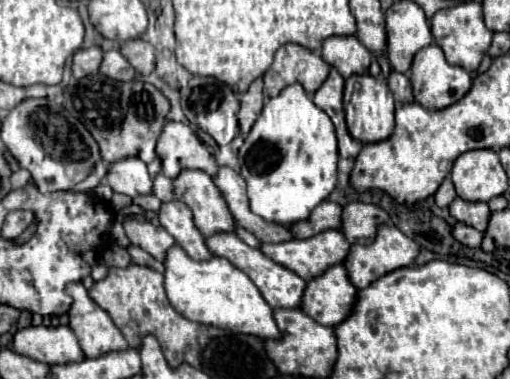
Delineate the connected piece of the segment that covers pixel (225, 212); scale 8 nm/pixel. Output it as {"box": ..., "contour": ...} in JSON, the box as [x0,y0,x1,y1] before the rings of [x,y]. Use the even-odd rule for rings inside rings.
{"box":[174,169,236,237],"contour":[[[186,169],[178,175],[174,185],[176,197],[192,209],[194,223],[204,237],[216,233],[234,233],[236,221],[210,175],[204,171]]]}

